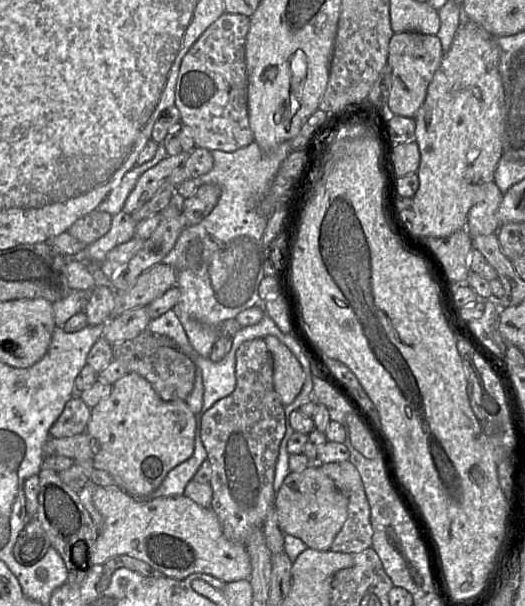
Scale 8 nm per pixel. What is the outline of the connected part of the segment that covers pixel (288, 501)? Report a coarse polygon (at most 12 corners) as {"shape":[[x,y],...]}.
{"shape":[[313,464],[275,494],[285,534],[328,551],[348,498]]}

